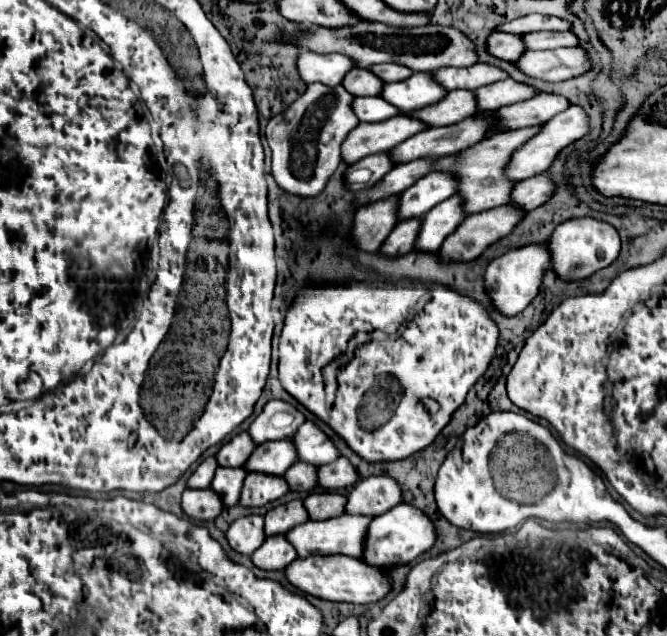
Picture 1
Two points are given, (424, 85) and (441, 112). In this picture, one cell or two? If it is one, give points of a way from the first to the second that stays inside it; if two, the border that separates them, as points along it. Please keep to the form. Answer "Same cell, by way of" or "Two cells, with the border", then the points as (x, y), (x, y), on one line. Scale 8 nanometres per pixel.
Two cells, with the border (404, 113), (418, 111), (421, 110), (421, 107), (428, 107), (432, 106), (433, 103), (441, 102), (441, 99), (444, 99), (448, 92)

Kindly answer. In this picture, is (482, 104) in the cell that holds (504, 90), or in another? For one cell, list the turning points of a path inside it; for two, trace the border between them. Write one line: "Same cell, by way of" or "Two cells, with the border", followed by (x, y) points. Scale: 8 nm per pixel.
Same cell, by way of (493, 95)

